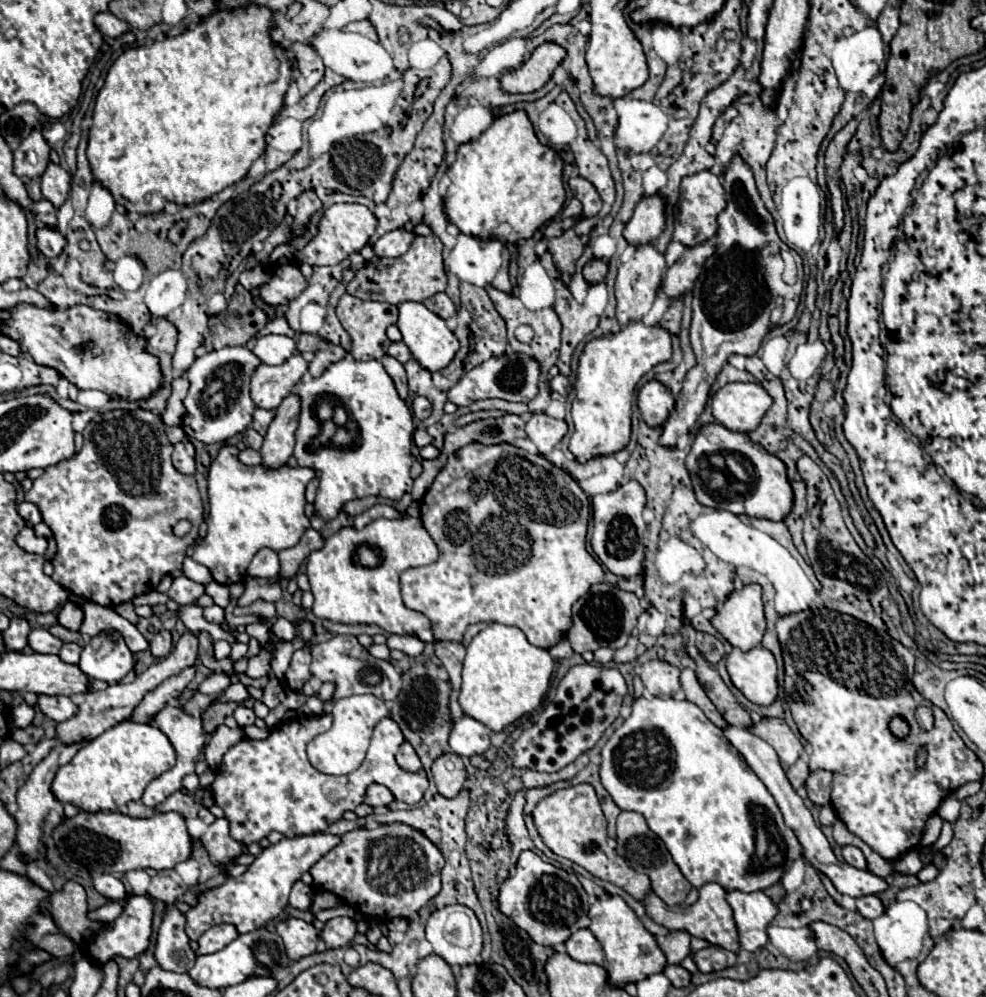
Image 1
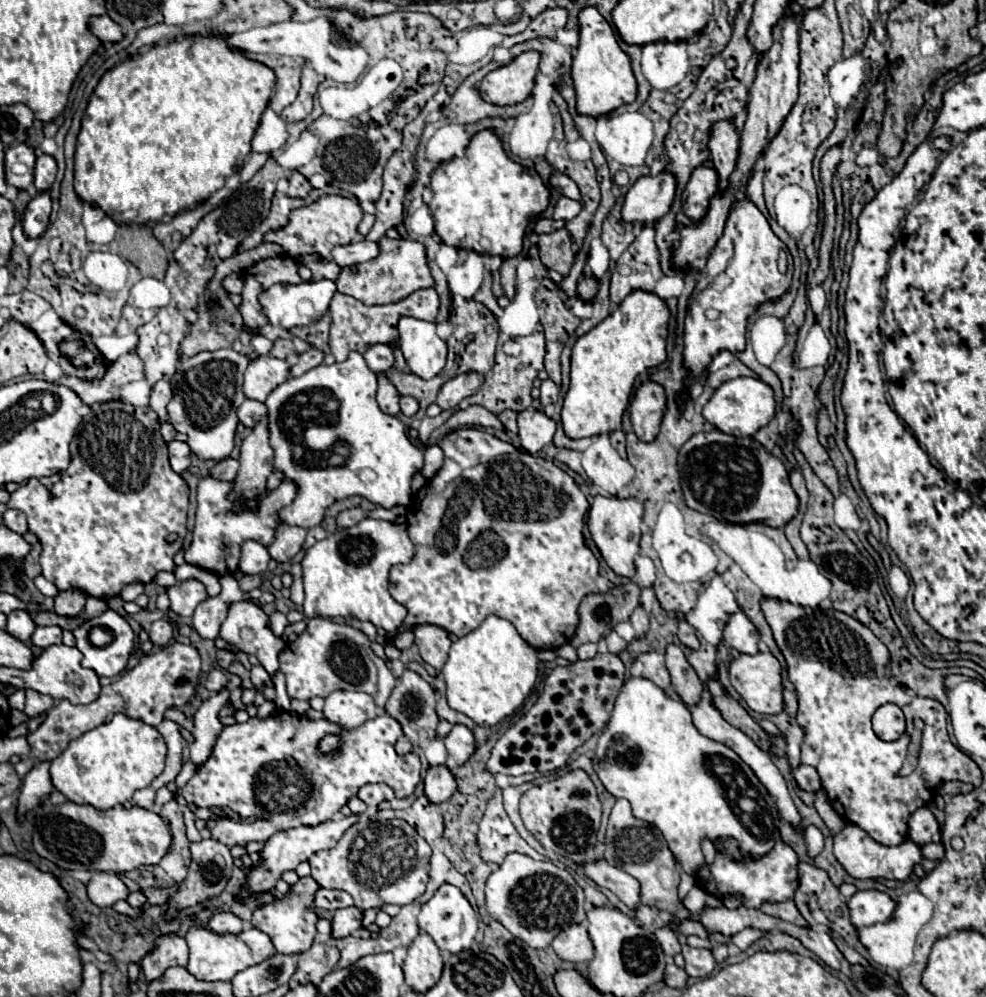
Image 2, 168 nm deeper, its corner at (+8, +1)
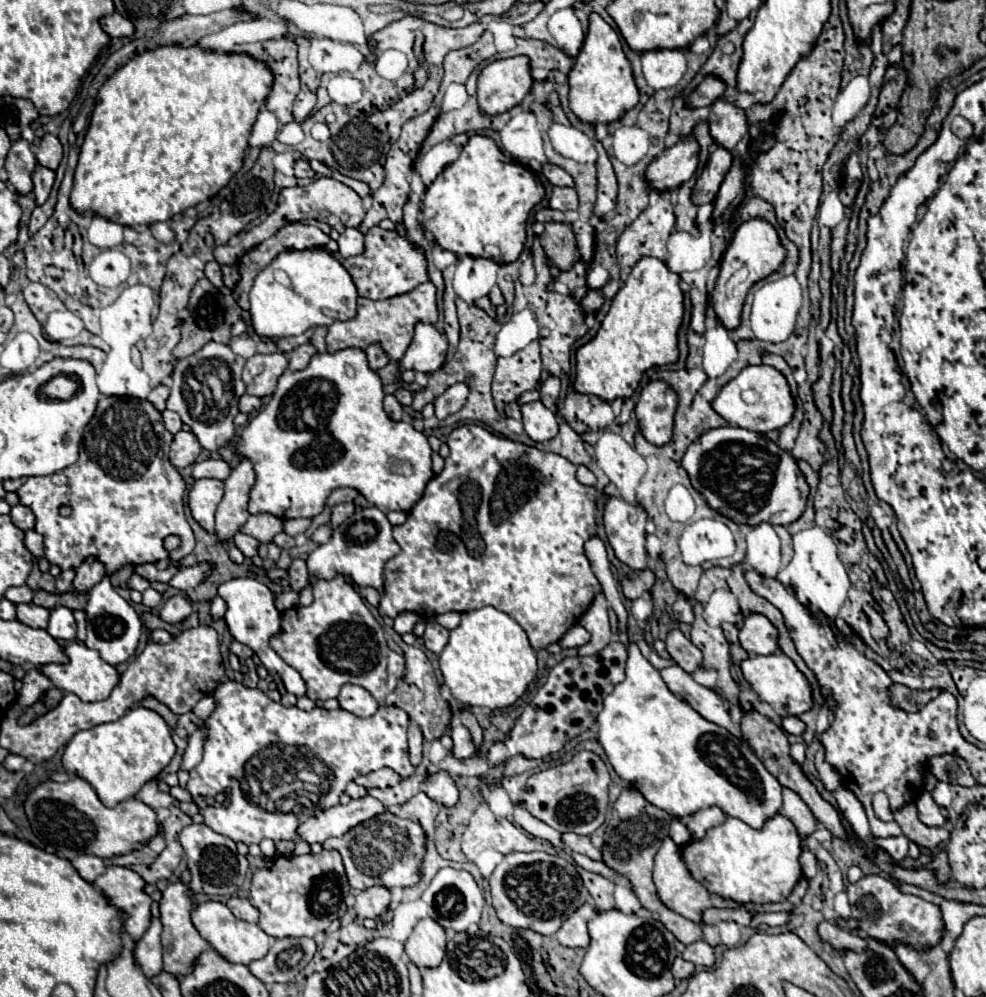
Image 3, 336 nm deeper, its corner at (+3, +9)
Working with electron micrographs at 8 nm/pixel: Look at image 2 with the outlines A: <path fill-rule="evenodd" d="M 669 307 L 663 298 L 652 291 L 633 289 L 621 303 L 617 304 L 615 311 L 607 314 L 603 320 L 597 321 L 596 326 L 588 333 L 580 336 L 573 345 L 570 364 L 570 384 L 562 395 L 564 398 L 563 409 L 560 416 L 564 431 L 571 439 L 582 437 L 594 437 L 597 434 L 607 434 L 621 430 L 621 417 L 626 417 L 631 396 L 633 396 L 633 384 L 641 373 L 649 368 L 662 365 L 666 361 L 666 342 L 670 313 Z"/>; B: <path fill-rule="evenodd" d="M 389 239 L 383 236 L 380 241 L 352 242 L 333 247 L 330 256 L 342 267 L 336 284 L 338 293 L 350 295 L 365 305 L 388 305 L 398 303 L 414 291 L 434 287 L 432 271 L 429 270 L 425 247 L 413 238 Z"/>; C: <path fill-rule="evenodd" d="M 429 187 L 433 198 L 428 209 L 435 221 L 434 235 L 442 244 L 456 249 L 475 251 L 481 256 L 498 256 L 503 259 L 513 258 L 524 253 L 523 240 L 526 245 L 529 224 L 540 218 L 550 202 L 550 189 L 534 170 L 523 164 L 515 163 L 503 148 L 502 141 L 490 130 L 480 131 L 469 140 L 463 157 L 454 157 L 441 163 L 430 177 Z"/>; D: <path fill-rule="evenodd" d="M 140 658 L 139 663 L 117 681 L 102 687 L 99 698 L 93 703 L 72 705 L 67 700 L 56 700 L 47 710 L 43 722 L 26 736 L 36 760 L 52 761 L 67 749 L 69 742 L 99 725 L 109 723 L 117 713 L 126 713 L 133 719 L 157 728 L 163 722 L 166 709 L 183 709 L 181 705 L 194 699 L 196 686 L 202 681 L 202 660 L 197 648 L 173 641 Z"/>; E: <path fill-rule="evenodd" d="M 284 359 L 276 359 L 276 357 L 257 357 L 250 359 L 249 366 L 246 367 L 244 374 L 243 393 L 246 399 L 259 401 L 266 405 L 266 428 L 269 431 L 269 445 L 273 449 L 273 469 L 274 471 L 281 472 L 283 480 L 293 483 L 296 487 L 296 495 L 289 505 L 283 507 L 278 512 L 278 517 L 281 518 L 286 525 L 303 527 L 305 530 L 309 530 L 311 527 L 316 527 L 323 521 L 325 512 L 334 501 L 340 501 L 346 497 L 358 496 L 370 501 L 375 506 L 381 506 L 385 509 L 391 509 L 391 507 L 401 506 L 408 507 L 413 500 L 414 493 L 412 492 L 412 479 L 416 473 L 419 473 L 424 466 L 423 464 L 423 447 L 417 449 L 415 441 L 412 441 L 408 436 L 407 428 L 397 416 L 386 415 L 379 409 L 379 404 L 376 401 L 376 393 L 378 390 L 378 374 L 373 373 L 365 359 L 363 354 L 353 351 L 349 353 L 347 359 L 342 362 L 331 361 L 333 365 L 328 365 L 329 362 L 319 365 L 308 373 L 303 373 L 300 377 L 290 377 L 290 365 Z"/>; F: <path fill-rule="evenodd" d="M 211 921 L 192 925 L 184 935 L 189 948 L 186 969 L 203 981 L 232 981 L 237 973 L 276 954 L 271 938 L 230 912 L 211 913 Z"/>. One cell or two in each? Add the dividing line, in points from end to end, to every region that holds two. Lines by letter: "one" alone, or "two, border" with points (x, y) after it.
A: one
B: two, border (376, 242), (378, 252), (374, 257), (342, 268)
C: one
D: one
E: two, border (289, 378), (281, 382), (264, 402)
F: two, border (204, 924), (210, 929), (221, 933), (239, 932), (245, 924)

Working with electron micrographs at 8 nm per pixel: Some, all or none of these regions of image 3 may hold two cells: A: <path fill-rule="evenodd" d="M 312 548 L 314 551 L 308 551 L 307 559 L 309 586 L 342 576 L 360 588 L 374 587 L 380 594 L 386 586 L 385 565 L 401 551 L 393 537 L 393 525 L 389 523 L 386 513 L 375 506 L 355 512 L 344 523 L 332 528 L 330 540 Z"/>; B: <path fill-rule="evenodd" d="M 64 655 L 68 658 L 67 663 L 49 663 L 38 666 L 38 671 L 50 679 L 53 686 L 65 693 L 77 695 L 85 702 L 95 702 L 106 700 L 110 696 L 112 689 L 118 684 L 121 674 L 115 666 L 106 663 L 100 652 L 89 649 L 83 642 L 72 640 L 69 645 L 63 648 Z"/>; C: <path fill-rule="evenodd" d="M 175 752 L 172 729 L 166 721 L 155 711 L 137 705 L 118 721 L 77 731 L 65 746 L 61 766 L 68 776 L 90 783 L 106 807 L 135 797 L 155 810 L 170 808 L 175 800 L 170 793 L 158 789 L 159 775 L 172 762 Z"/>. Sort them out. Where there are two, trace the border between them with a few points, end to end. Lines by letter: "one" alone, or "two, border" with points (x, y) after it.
A: one
B: one
C: two, border (158, 778), (155, 777), (148, 780), (137, 791), (135, 796)

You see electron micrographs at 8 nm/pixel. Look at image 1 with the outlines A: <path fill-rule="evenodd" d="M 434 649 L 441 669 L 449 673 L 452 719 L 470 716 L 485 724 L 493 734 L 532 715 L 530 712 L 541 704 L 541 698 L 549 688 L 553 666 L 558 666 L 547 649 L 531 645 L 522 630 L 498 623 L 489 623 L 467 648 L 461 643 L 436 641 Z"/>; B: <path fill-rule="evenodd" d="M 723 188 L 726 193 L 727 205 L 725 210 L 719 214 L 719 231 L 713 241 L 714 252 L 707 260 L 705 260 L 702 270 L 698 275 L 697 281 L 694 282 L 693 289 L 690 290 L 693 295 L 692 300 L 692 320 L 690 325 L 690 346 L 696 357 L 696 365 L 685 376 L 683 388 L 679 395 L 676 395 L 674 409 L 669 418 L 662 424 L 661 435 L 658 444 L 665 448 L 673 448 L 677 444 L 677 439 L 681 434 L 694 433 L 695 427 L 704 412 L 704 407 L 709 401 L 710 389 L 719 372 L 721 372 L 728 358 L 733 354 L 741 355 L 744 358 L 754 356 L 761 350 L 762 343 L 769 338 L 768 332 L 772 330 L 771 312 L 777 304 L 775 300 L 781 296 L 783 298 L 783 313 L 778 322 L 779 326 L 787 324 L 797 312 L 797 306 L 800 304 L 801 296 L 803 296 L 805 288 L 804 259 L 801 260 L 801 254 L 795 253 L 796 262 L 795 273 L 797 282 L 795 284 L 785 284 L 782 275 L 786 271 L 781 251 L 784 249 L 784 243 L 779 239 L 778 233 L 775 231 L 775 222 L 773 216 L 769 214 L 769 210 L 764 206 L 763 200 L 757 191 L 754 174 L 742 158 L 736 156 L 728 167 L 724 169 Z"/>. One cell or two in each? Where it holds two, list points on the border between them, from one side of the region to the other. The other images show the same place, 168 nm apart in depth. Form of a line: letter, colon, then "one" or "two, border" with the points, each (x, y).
A: two, border (466, 648), (462, 661), (460, 688), (457, 694), (458, 705), (464, 714)
B: one

